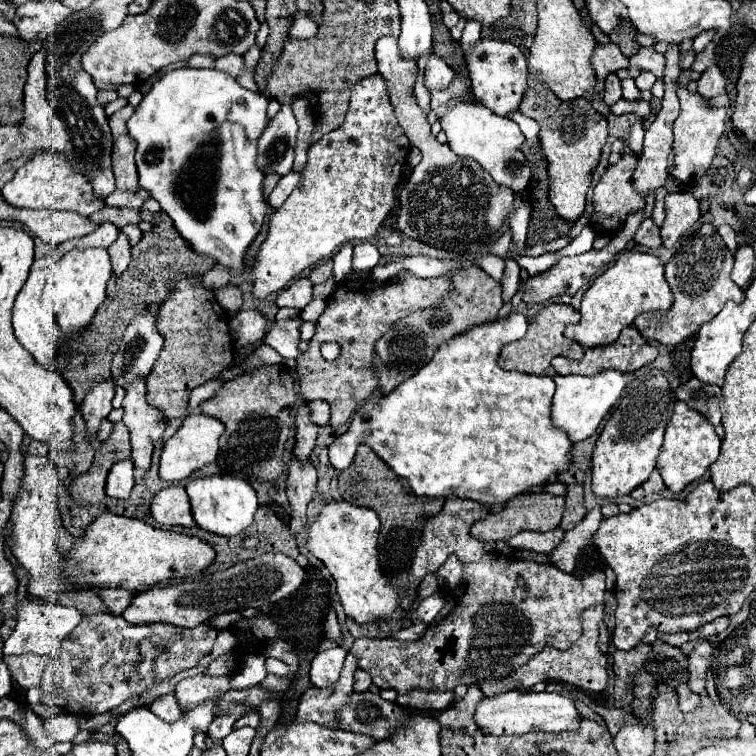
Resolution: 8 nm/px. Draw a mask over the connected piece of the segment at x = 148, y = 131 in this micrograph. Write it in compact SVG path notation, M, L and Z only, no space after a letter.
M180 67L168 71L152 85L128 121L128 135L138 145L136 165L140 187L160 203L160 209L168 213L178 233L194 251L214 257L216 263L222 263L230 271L242 271L244 251L258 235L266 217L266 201L262 197L264 175L256 167L256 139L266 127L266 107L268 99L264 95L244 89L222 71Z

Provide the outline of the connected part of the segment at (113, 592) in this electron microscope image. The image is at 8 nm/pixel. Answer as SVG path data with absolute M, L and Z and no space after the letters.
M122 587L100 591L100 599L108 605L112 615L120 615L128 607L128 603L134 599L134 595L136 595L134 591L128 591L128 589L122 589Z

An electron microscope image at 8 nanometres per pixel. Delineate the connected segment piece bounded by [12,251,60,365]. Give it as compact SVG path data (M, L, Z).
M56 251L50 253L48 257L34 259L34 263L30 267L30 277L24 283L24 287L20 289L20 293L18 293L16 301L14 301L14 309L12 309L12 325L14 325L16 339L42 365L50 365L52 363L52 359L56 355L58 339L60 339L60 327L56 323L56 315L50 309L40 309L40 295L42 295L42 289L44 289L44 279L46 279L48 267L52 263L56 263L56 259L58 259L58 253Z

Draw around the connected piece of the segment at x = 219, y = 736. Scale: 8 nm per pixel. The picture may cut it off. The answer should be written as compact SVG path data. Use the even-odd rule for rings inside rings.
M236 703L236 707L232 707L232 711L228 711L228 715L220 715L220 717L216 717L214 721L212 721L212 725L210 725L210 739L214 741L214 743L222 743L222 739L232 731L232 725L240 719L240 717L244 717L244 715L248 715L248 713L256 713L256 711L252 711L252 707L244 707L242 703L238 705Z

